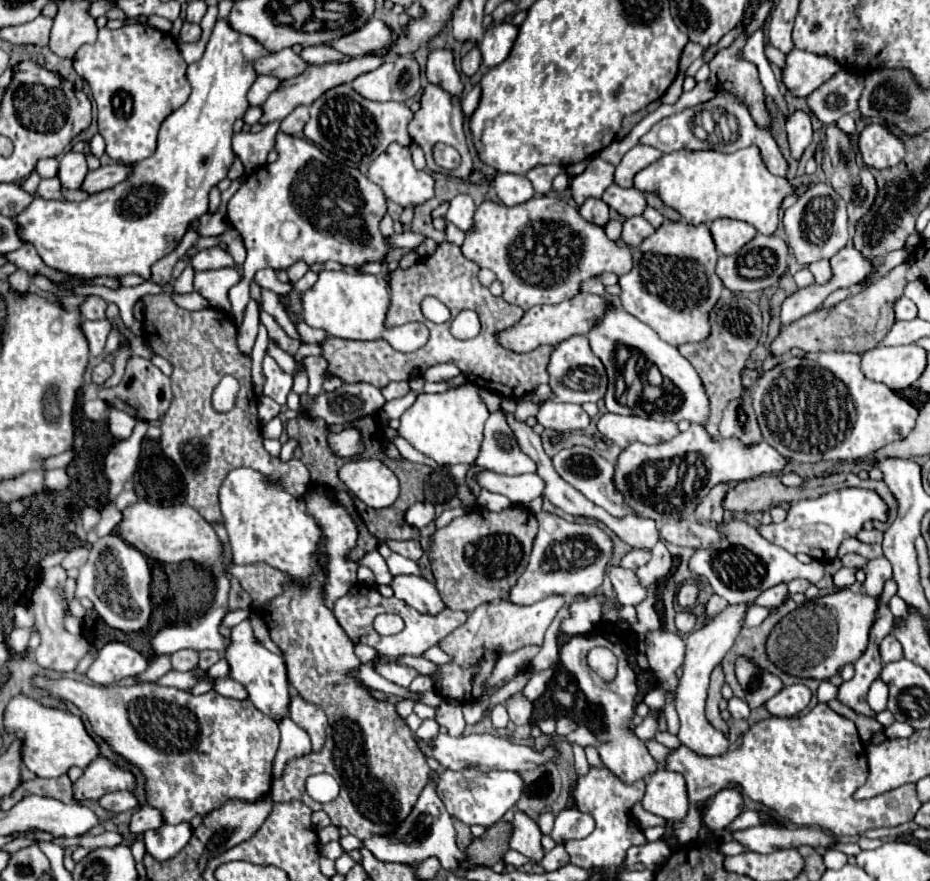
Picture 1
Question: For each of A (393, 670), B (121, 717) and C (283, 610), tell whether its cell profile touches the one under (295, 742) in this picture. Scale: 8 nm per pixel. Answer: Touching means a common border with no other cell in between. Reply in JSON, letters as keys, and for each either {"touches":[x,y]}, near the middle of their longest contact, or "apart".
{"A":"apart","B":{"touches":[276,751]},"C":{"touches":[288,763]}}

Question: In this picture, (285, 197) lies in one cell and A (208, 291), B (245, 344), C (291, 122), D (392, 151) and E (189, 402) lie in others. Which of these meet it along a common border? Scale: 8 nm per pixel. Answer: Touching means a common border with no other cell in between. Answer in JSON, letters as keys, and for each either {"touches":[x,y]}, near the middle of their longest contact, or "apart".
{"A":{"touches":[231,288]},"B":{"touches":[244,311]},"C":{"touches":[288,134]},"D":{"touches":[378,186]},"E":{"touches":[232,319]}}

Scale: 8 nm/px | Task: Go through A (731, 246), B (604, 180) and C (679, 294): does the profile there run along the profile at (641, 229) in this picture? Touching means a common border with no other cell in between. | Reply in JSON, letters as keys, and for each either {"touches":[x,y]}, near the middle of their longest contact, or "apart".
{"A":"apart","B":"apart","C":{"touches":[644,239]}}

